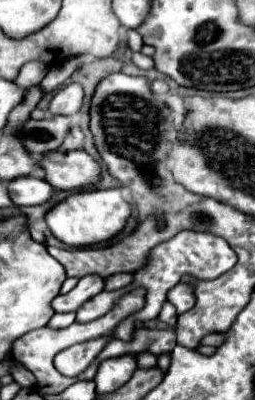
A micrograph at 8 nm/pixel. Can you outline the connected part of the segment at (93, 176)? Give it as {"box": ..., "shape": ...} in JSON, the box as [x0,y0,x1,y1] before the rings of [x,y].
{"box":[41,152,101,190],"shape":[[[49,152],[41,160],[45,180],[57,190],[81,190],[101,180],[101,164],[87,152]]]}

